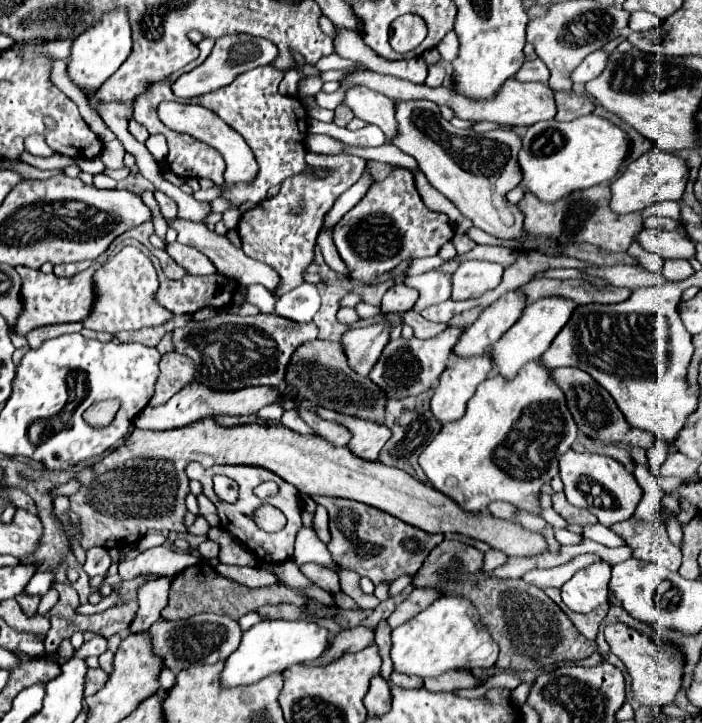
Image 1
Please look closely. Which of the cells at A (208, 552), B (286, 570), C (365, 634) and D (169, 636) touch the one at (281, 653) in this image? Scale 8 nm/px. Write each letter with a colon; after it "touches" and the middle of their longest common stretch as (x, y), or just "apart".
A: apart
B: apart
C: touches (324, 651)
D: touches (236, 648)

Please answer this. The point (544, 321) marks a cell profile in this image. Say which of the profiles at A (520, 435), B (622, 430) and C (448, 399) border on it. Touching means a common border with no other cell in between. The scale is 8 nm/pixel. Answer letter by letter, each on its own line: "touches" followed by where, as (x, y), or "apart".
A: touches (517, 371)
B: apart
C: touches (492, 360)

